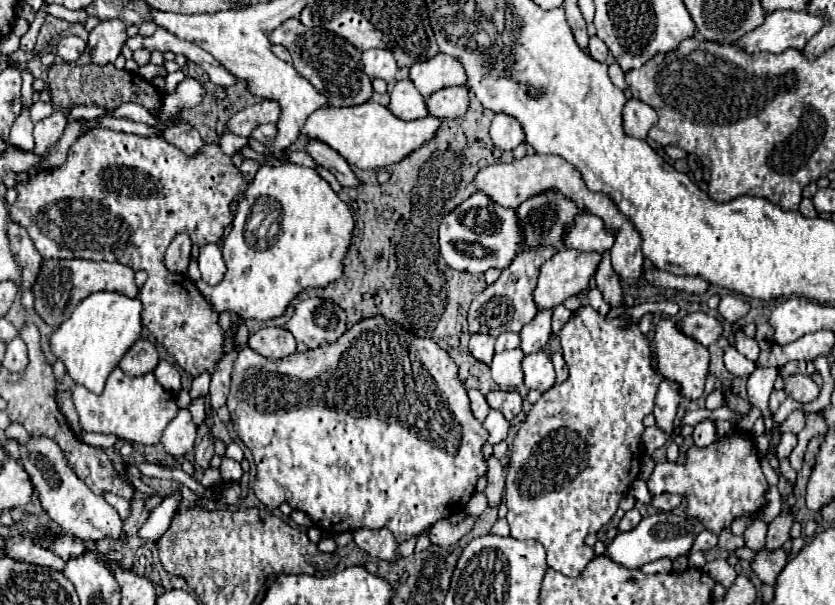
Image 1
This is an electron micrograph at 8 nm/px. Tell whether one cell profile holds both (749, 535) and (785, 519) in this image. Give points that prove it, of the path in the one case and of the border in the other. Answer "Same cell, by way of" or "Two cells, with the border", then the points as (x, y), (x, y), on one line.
Two cells, with the border (765, 548), (766, 537), (768, 535), (768, 524)

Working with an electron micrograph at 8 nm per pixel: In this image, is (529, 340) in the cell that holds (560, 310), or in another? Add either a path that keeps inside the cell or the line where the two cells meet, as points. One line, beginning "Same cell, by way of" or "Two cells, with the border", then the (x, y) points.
Two cells, with the border (551, 309), (552, 335)

